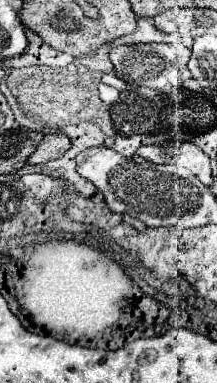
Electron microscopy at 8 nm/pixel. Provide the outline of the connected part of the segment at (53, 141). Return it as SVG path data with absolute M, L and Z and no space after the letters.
M46 135L42 139L42 143L36 147L36 151L28 157L28 163L36 165L36 163L52 161L52 159L64 155L68 149L70 149L70 139L68 137L64 137L64 135Z

